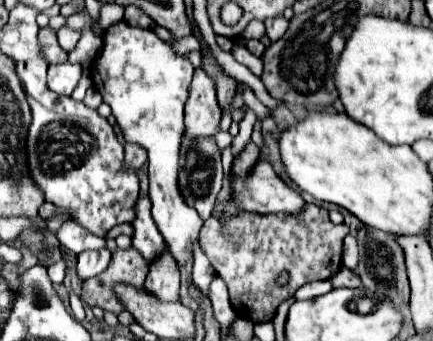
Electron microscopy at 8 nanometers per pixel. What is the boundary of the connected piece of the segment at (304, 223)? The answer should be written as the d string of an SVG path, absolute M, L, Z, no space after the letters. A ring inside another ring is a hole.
M304 205L304 209L296 215L292 213L274 213L274 215L256 215L256 213L238 213L224 217L226 223L222 223L220 217L210 217L204 221L200 229L200 247L208 255L212 267L216 273L226 281L230 303L238 317L250 319L252 323L270 321L278 309L278 305L286 299L290 299L304 283L330 279L334 277L342 267L342 241L348 235L348 225L334 225L328 217L328 209L320 205ZM222 233L230 233L236 237L236 243L228 243ZM280 271L290 273L290 281L284 287L278 287L274 281Z

